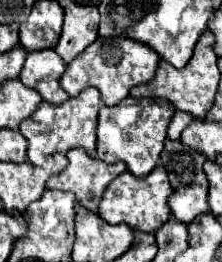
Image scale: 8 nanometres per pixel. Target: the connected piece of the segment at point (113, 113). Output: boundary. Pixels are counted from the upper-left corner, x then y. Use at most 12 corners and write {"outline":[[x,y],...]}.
{"outline":[[169,100],[99,110],[97,158],[145,178],[175,114]]}

